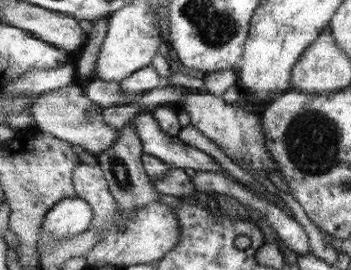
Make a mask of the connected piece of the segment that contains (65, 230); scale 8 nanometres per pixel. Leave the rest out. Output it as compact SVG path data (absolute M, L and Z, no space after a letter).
M81 197L63 199L57 203L43 219L41 228L59 240L67 236L76 236L91 227L93 210Z

